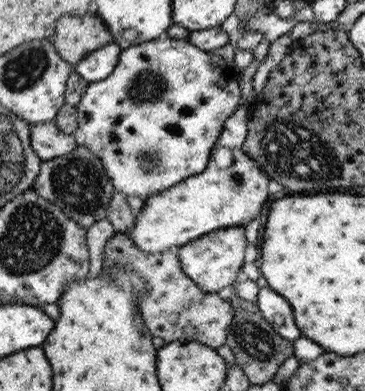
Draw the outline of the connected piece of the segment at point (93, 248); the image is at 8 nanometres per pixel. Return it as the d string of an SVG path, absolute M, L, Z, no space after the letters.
M106 218L95 220L85 230L85 245L87 245L87 253L89 256L87 276L90 278L97 277L101 273L105 242L113 235L113 231L111 223Z

